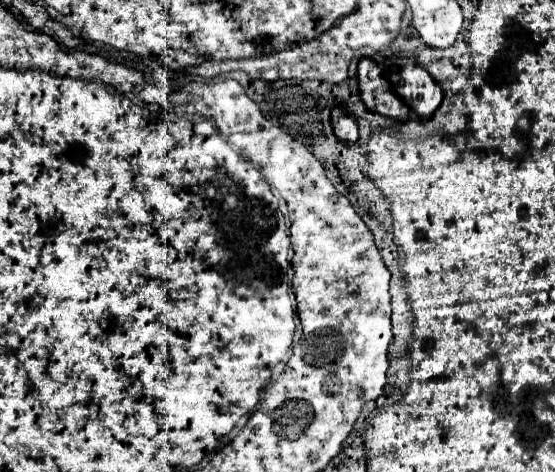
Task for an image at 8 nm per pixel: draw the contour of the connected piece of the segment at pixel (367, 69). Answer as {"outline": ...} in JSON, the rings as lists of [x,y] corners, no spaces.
{"outline":[[[363,58],[359,62],[357,80],[359,80],[361,100],[369,112],[389,116],[395,120],[409,118],[409,108],[399,100],[397,94],[391,94],[391,88],[387,86],[387,80],[379,64],[375,64],[369,58]]]}

